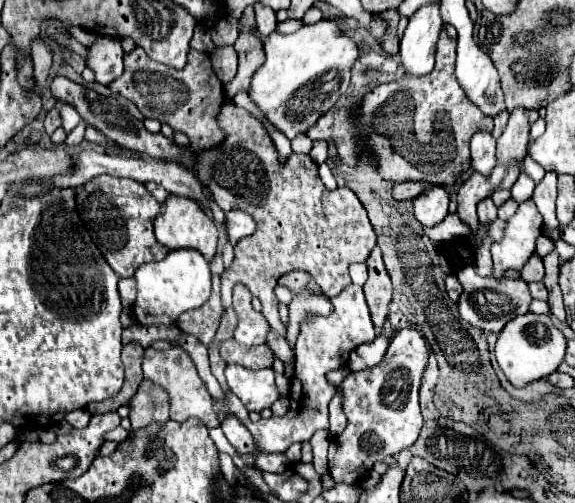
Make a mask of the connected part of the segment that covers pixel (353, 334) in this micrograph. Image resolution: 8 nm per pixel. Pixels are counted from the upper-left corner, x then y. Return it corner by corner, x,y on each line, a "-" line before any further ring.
350,284
338,296
330,298
332,312
328,316
318,316
316,320
306,320
304,330
298,334
296,342
296,380
290,384
290,412
286,416
260,418
258,422
244,424
256,438
262,452
286,452
290,444
310,440
316,430
328,428
328,404
336,394
336,386
326,380
330,370
338,370
348,362
350,352
376,338
370,312
360,286

